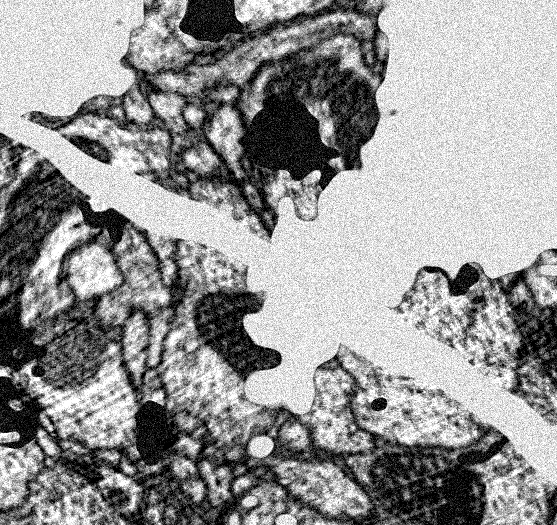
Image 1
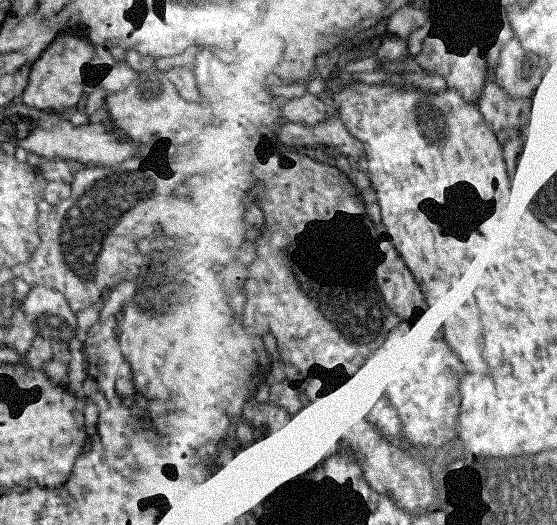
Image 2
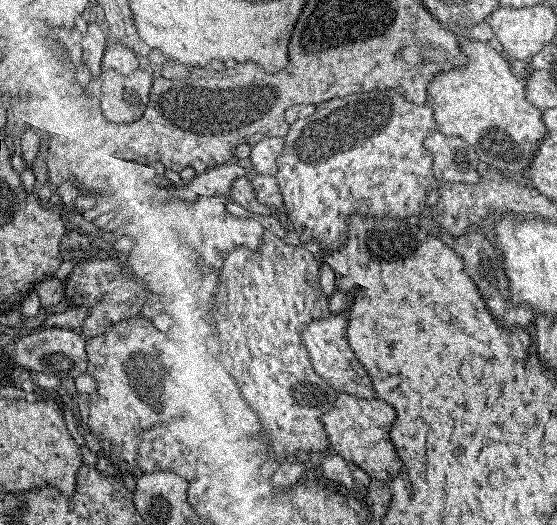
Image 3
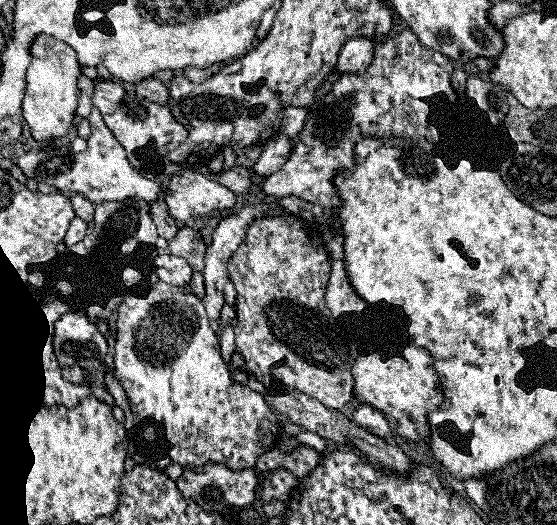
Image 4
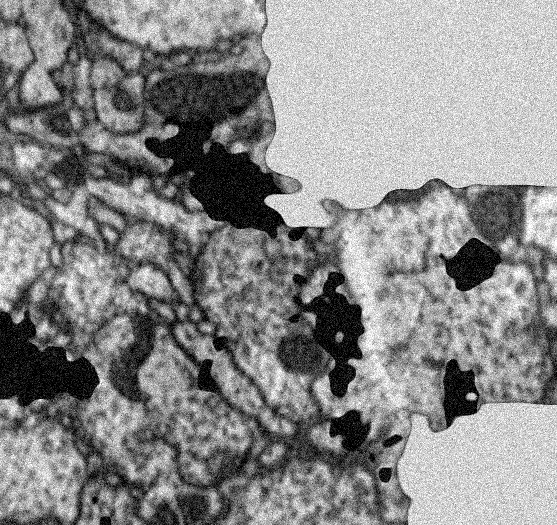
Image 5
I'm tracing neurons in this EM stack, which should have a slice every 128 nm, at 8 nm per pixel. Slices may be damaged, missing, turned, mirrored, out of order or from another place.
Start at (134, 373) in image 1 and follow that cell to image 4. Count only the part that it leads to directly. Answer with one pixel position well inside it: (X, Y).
(231, 231)

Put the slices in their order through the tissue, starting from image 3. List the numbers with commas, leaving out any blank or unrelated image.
3, 5, 4, 2, 1

